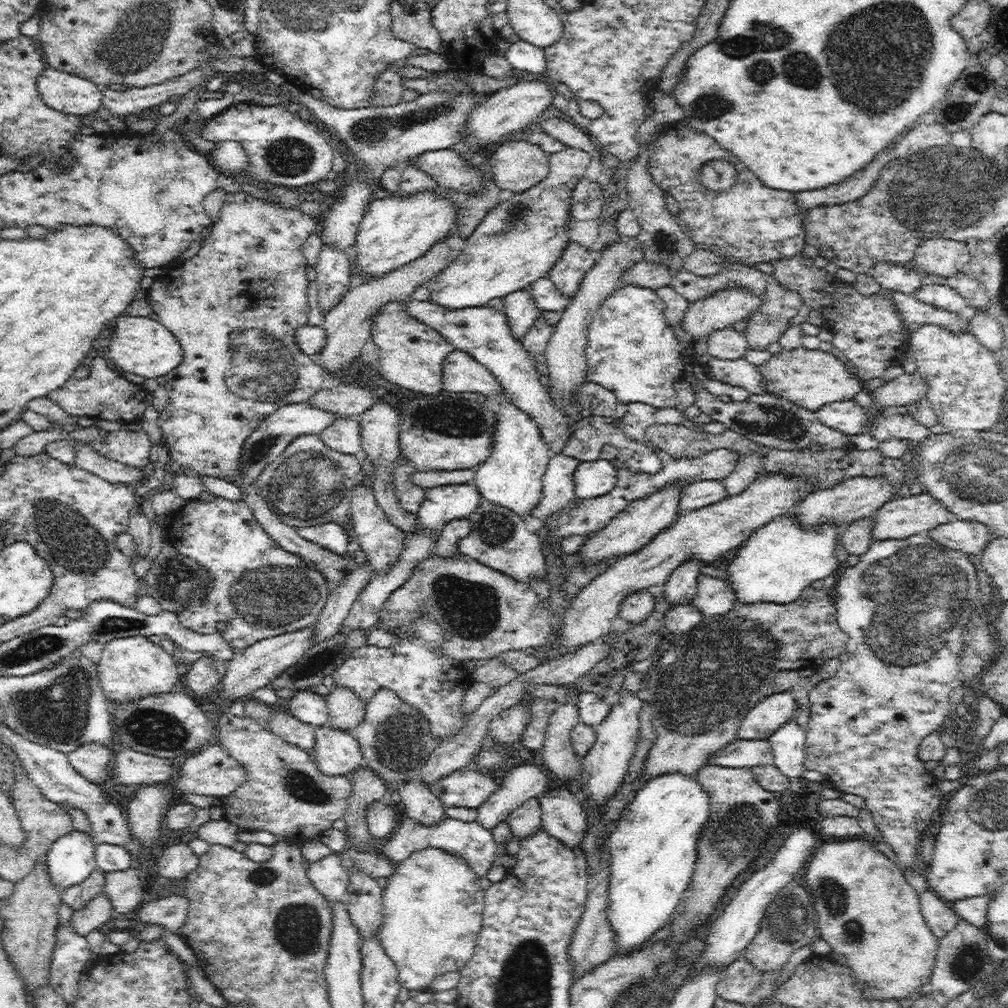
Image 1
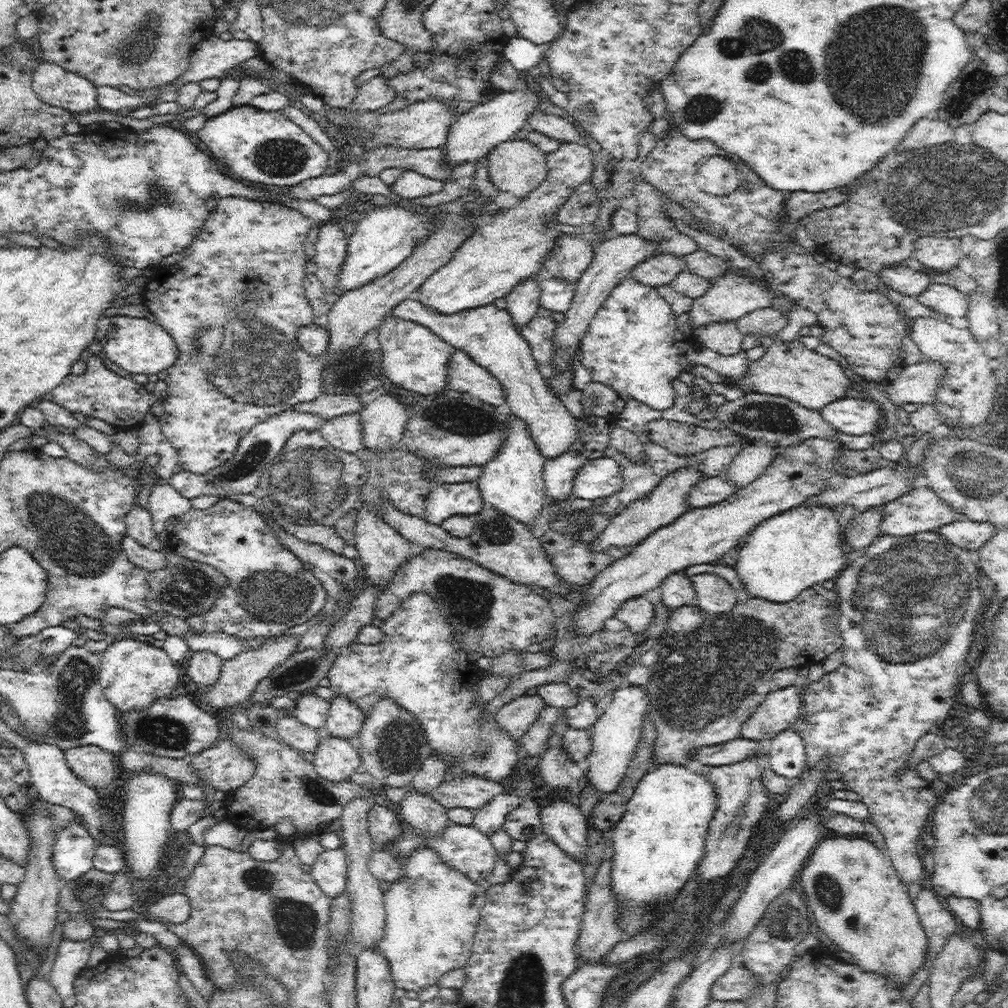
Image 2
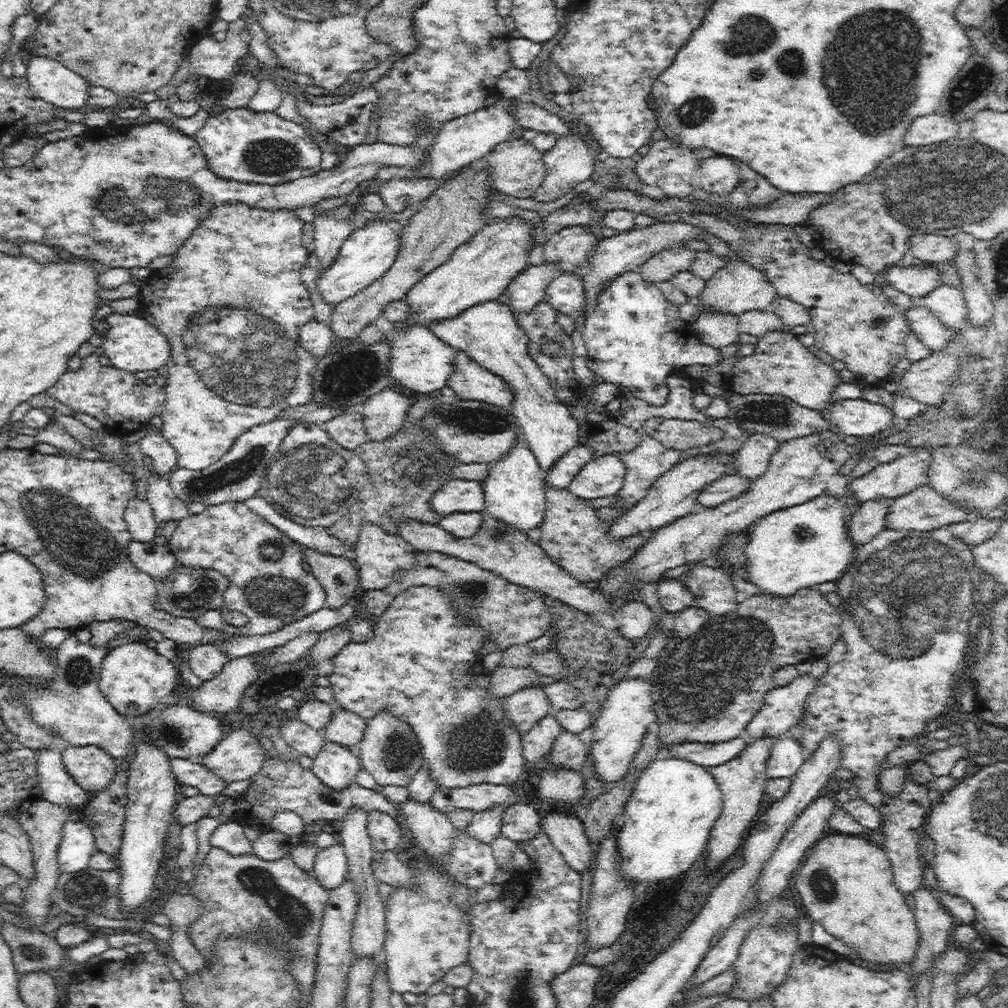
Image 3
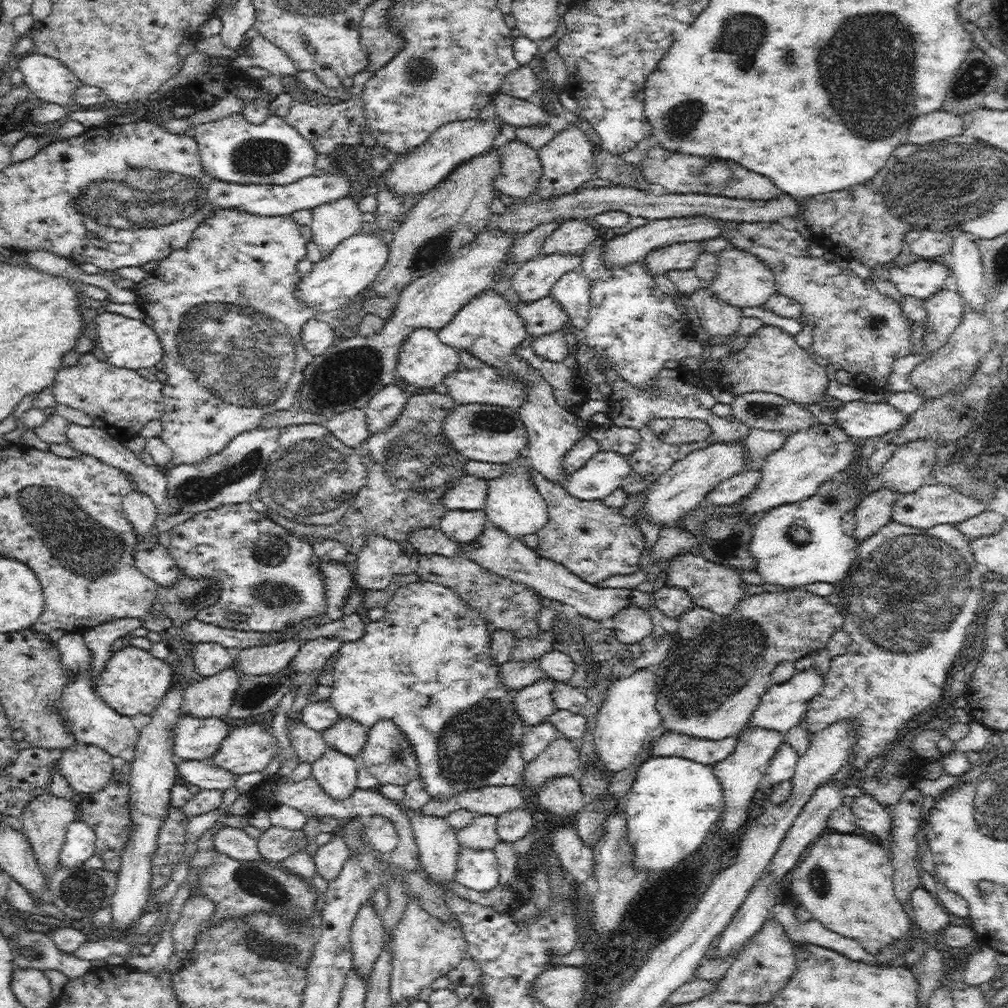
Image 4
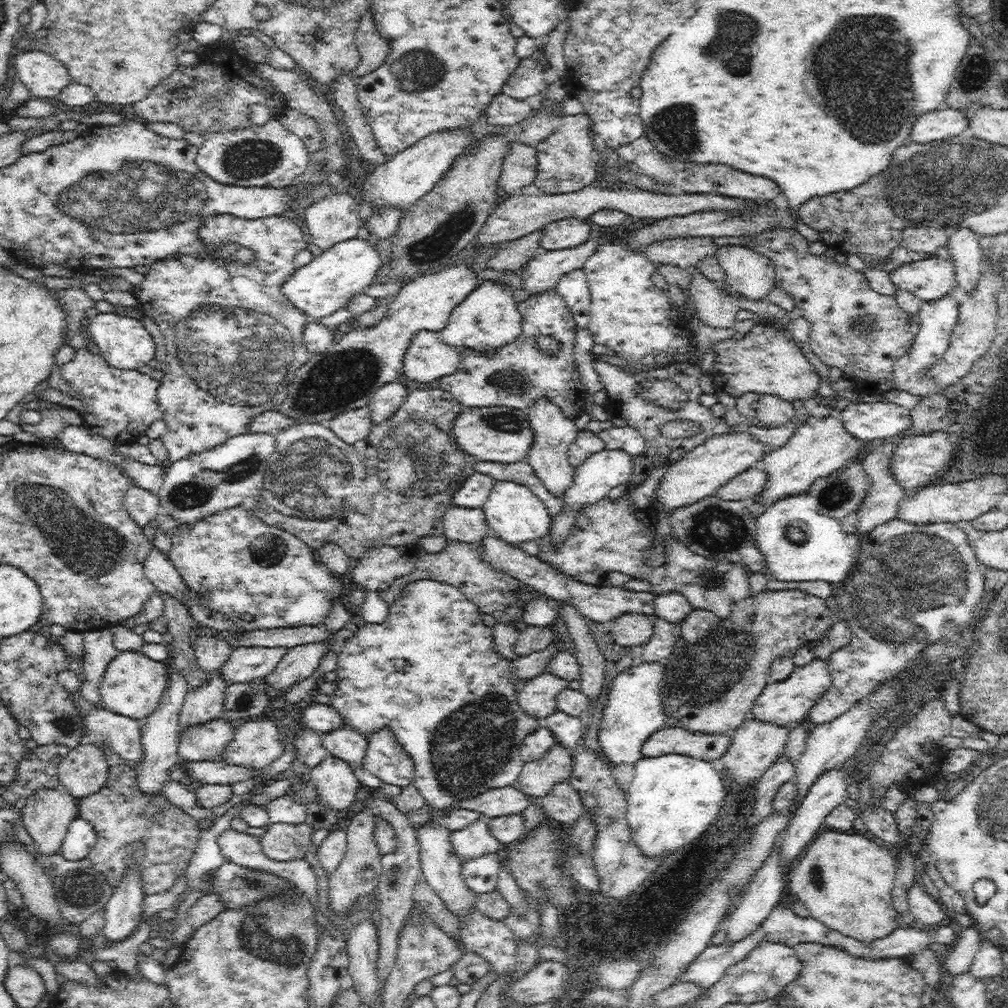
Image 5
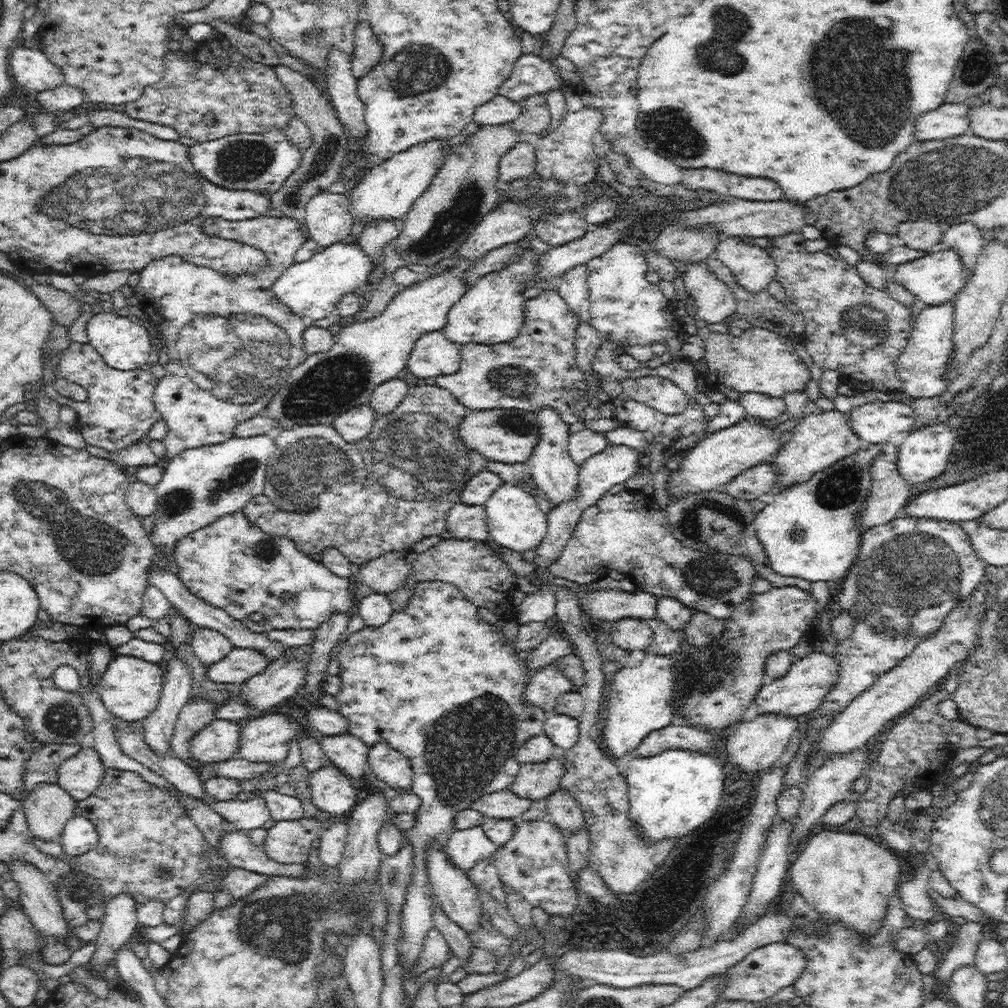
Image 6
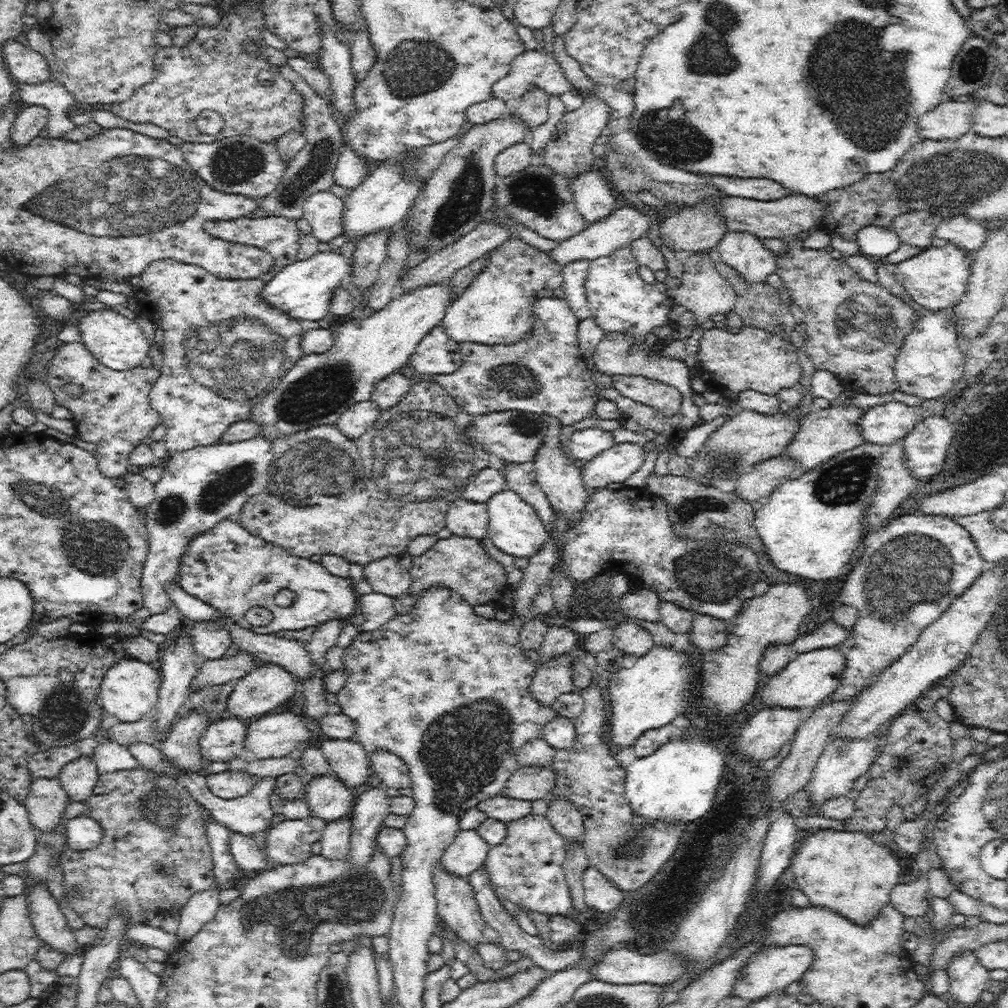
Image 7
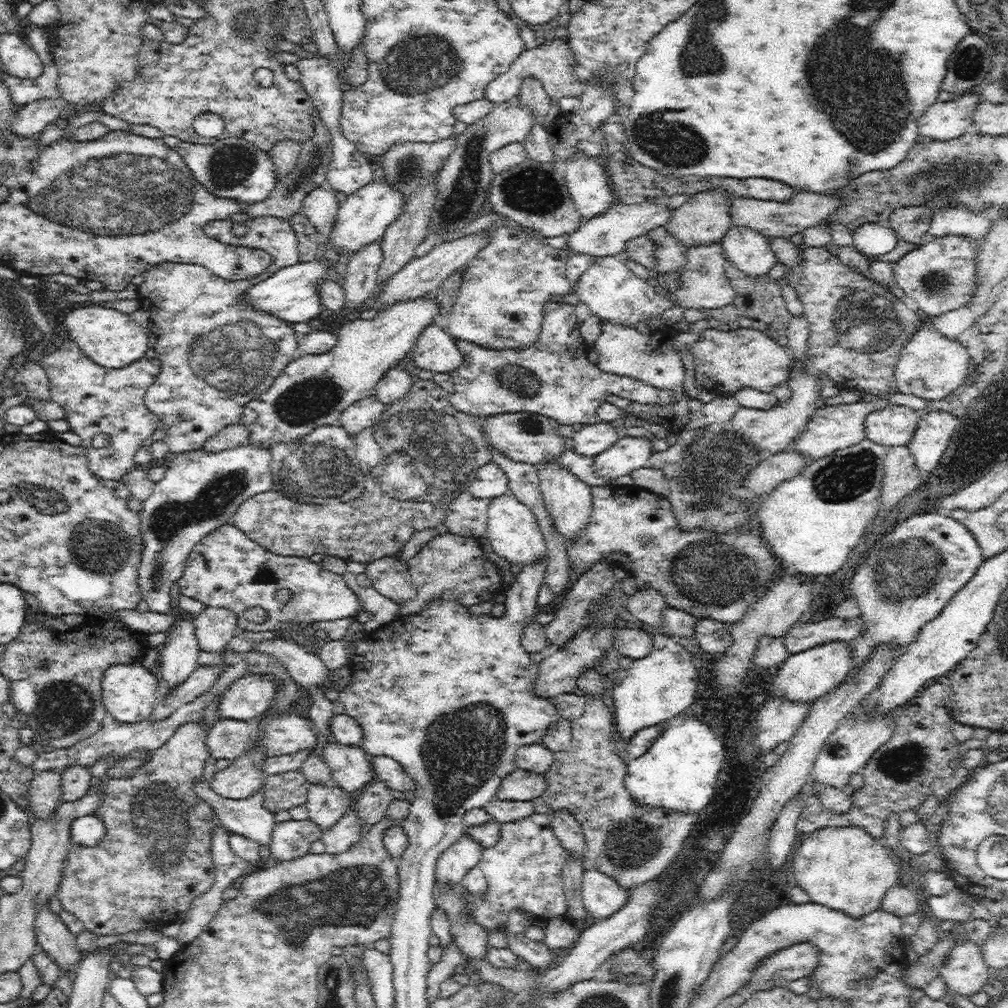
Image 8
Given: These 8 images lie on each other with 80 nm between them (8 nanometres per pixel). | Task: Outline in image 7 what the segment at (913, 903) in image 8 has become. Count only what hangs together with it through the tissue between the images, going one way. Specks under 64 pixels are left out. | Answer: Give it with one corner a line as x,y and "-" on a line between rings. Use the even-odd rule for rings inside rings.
922,873
914,882
899,882
890,892
890,905
902,915
922,916
930,908
927,873

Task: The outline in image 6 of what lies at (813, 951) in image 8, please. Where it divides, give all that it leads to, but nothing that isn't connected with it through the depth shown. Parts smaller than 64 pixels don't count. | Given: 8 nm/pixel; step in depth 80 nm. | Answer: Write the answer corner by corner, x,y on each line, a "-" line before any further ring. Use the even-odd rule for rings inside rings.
788,942
761,946
747,954
740,962
727,970
723,987
719,992
720,1001
748,1001
752,1005
771,999
784,987
792,985
805,969
806,955

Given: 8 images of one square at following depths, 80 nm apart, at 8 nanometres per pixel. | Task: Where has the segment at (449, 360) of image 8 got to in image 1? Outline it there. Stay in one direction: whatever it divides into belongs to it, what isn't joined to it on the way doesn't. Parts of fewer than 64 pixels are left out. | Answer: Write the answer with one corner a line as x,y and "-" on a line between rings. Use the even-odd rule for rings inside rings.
388,302
383,306
374,318
371,339
379,346
379,372
388,382
424,394
436,394
443,390
443,362
455,346
434,328
413,318
407,312
407,304

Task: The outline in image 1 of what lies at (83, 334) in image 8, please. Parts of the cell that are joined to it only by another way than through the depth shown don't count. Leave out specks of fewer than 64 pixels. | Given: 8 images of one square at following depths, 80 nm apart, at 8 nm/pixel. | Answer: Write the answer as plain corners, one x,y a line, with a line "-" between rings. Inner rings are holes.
121,315
113,324
115,334
104,354
117,368
144,379
157,379
175,370
182,362
183,352
178,339
159,320

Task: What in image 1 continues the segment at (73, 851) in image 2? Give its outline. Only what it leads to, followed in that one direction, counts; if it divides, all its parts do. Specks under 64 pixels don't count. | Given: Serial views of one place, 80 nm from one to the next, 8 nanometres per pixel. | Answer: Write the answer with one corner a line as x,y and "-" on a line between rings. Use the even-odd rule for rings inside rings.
72,830
55,840
47,853
46,869
59,890
86,880
97,870
95,844
90,834

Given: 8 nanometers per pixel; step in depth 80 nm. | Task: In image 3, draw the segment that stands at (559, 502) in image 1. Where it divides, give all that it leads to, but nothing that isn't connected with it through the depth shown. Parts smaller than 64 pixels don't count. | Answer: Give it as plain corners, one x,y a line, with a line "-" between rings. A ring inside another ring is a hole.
578,444
561,456
546,474
547,480
554,488
568,489
572,479
594,460
595,454
589,446

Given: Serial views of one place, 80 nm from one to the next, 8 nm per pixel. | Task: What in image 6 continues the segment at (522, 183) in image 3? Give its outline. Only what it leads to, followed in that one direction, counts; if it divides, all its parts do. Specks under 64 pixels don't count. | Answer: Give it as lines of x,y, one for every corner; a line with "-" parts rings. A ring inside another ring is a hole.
519,142
498,162
498,180
506,185
512,180
526,178
535,173
535,147
527,142

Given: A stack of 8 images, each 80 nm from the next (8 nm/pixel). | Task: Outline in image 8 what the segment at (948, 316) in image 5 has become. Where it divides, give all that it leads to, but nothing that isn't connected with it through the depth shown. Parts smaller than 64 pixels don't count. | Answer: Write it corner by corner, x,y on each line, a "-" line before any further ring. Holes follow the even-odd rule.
925,322
908,339
895,367
898,392
927,399
930,403
941,402
948,394
955,392
967,377
969,354
960,341
942,335
932,323

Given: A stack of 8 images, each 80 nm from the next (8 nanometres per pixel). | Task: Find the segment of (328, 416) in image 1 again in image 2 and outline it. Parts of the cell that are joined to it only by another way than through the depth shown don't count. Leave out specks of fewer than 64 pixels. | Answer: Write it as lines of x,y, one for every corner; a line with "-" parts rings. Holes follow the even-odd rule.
294,409
282,410
276,416
254,425
248,434
242,436
234,456
226,464
216,466
216,468
212,468
210,472
204,472
204,474
182,470
171,476
168,483
174,487
174,490
178,491
178,494
187,499
204,494
219,496
220,499
231,498
232,495
237,494
253,496
265,470
282,452
290,434
294,434
296,430
320,430
323,422
323,418
318,415
302,413
302,411
294,411

